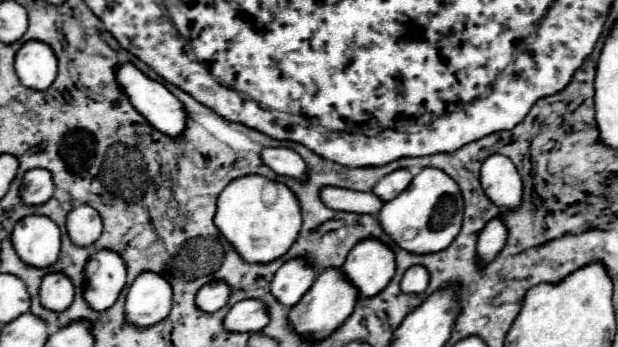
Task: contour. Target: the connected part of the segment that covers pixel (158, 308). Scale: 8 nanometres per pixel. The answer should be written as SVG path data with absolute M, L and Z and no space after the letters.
M139 274L125 298L125 320L137 328L161 322L171 310L171 286L159 274Z

